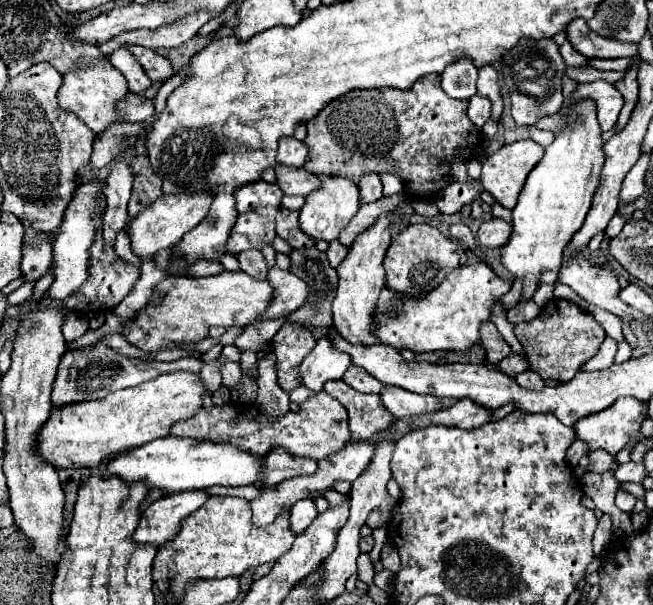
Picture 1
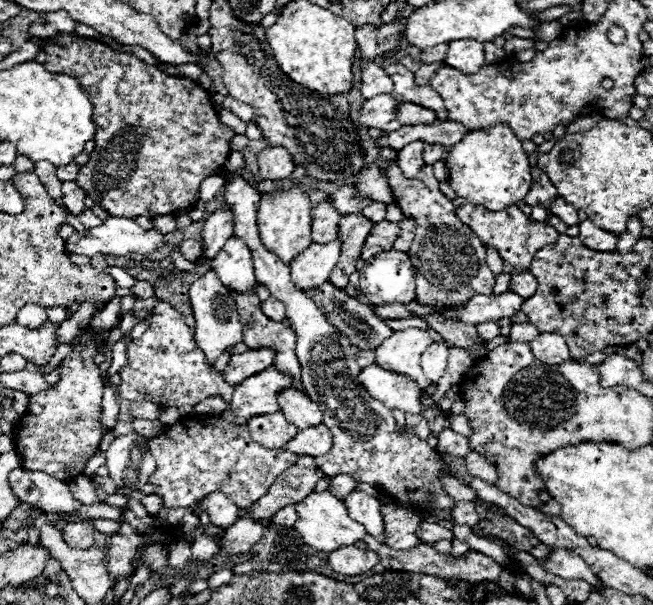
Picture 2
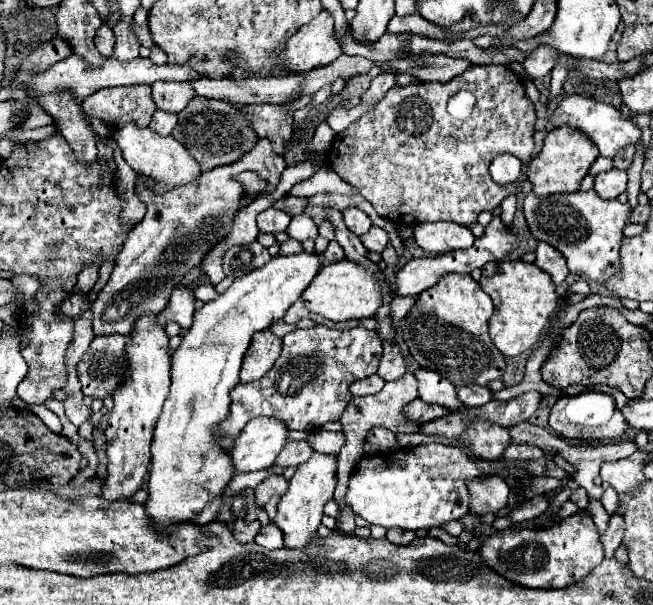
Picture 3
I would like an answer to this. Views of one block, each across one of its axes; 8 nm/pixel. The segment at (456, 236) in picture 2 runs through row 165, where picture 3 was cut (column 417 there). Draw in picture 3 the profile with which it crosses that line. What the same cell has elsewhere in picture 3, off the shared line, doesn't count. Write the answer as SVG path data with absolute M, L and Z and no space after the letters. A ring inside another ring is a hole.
M406 372L402 378L398 378L398 380L394 380L394 382L386 382L380 392L376 392L376 394L372 394L372 396L354 398L354 400L346 406L346 410L344 410L342 418L340 418L340 422L342 422L342 432L344 432L344 436L346 436L346 444L342 446L342 450L340 450L340 454L338 454L338 486L336 486L336 488L344 488L344 490L348 488L348 478L350 478L352 470L356 468L360 456L364 454L362 444L364 444L366 434L368 434L370 428L382 426L382 428L392 430L394 434L410 434L410 432L414 432L414 430L418 430L418 424L406 420L406 416L402 414L402 408L404 408L408 402L416 400L416 398L418 398L416 378L414 378L414 374Z

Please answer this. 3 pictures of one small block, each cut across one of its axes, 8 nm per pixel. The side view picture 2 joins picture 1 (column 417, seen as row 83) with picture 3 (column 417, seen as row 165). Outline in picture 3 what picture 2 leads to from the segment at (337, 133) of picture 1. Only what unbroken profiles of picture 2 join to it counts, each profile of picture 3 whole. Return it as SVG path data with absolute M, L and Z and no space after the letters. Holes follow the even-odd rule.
M472 66L450 82L422 82L396 86L372 106L362 118L340 132L324 164L344 182L356 186L376 212L394 224L422 224L448 220L462 226L476 224L478 214L494 210L500 202L516 194L516 186L500 186L490 178L488 166L498 154L514 154L528 164L534 152L534 104L524 94L522 80L508 66Z

